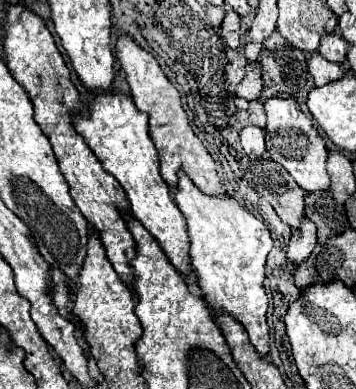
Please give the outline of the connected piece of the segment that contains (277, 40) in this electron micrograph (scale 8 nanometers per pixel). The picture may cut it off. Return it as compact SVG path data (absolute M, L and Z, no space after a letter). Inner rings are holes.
M274 30L264 40L260 66L264 84L276 86L276 90L286 96L296 96L308 78L306 54L302 50L296 50L294 46L288 46L278 30Z

